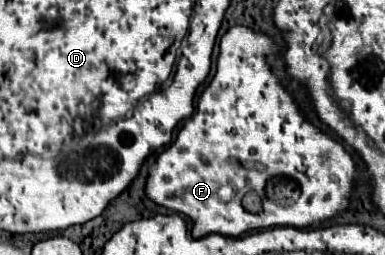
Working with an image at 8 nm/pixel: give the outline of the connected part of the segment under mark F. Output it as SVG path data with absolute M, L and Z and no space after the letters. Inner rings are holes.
M245 25L231 27L223 35L223 47L217 59L217 73L207 89L201 93L197 113L193 113L191 119L185 121L175 143L171 143L149 167L149 179L145 185L149 199L157 205L191 217L195 223L193 237L201 237L207 233L239 237L255 229L279 225L311 227L335 217L349 207L355 161L331 135L309 125L309 121L301 115L297 103L279 85L279 79L269 67L271 55L275 55L277 51L279 49L271 41L271 37L251 31ZM249 191L261 195L263 209L259 213L249 213L241 205L243 195Z

